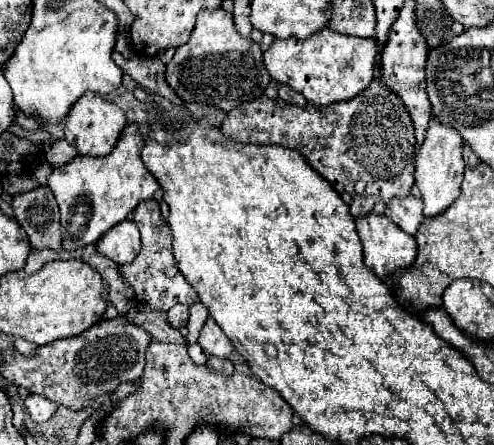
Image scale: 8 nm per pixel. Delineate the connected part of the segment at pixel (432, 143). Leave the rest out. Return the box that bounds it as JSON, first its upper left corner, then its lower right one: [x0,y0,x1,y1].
[416,117,466,217]

